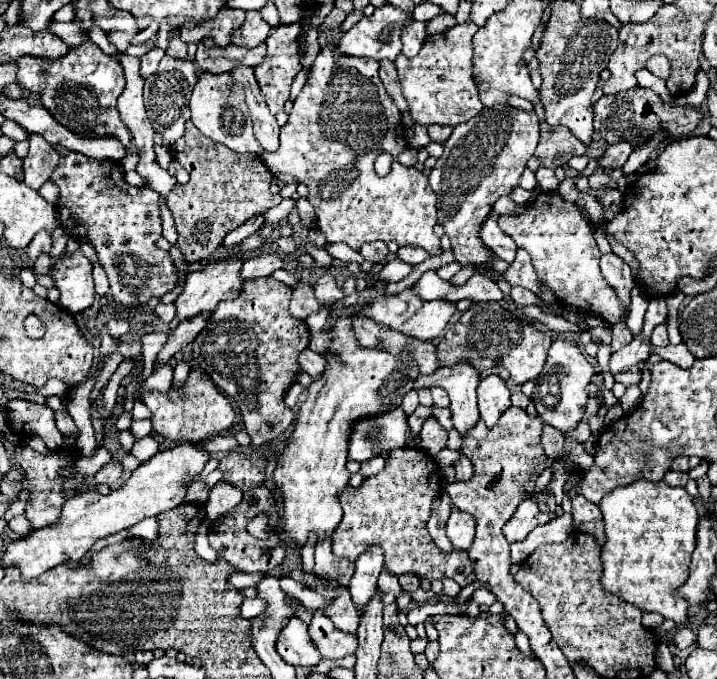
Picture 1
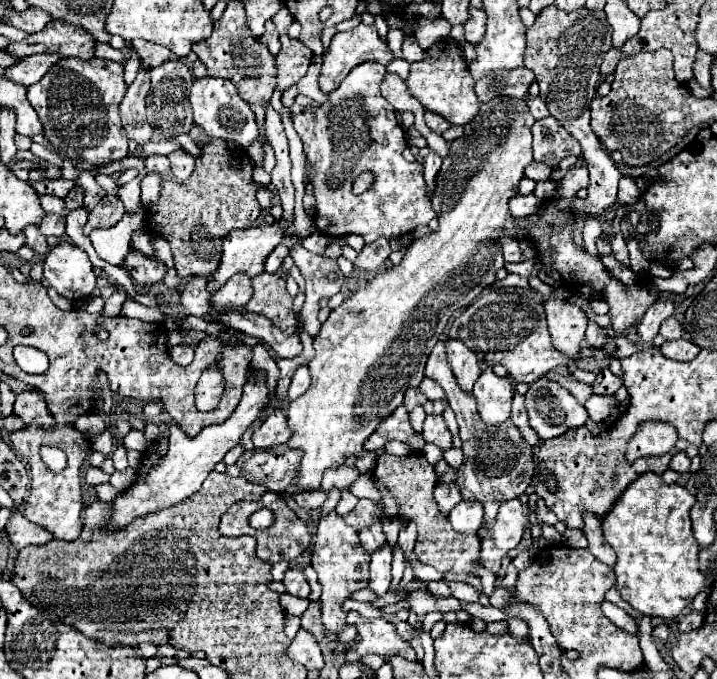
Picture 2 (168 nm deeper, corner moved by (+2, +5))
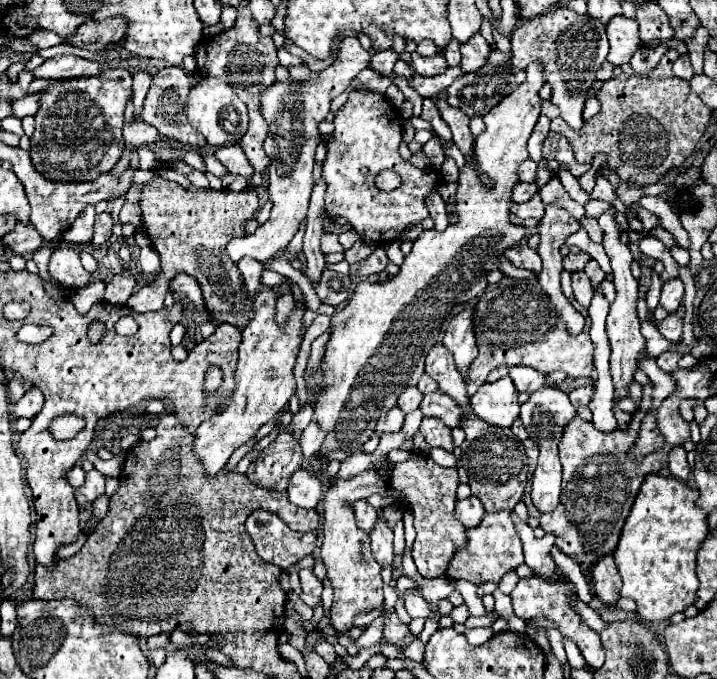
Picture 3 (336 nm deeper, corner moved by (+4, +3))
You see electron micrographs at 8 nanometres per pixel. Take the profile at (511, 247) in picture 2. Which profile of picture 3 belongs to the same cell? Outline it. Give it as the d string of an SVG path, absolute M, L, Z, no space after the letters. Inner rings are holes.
M526 243L516 245L516 247L508 249L508 251L504 251L504 255L506 255L516 267L524 267L524 269L536 273L536 275L540 275L540 271L542 271L540 255L538 255L534 249L530 249Z

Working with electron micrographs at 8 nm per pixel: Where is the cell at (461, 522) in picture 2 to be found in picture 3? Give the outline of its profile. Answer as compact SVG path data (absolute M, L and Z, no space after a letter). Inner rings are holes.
M468 497L462 501L456 501L456 519L464 525L464 527L474 527L480 525L482 517L484 517L484 507L480 503L478 497Z

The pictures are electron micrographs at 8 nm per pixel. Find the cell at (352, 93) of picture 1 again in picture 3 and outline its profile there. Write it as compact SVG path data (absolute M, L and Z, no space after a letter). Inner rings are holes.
M352 91L344 107L336 111L334 125L336 131L330 137L324 137L328 143L328 155L322 171L322 177L328 181L326 211L342 215L362 239L370 239L376 245L388 245L396 241L410 223L420 223L428 217L424 201L434 187L440 185L440 171L432 167L418 169L400 157L400 117L380 93ZM360 167L368 167L368 173L360 173ZM384 169L392 169L402 175L402 185L390 193L378 191L374 185L374 177Z

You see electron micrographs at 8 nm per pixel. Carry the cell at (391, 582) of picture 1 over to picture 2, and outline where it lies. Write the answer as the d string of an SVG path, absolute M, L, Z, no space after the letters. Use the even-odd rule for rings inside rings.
M386 519L384 521L384 533L386 533L388 545L392 549L396 549L396 543L398 543L398 529L400 529L400 521L398 519Z

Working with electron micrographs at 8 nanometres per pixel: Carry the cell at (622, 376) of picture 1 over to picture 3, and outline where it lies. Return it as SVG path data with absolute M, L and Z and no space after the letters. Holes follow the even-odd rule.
M592 385L578 387L578 389L574 389L574 391L570 393L570 401L572 401L574 407L578 407L578 405L588 405L590 399L592 399L592 395L594 395L594 387L592 387Z

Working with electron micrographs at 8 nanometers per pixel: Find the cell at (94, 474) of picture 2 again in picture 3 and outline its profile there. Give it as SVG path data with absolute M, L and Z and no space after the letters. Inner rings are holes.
M74 465L68 473L66 473L66 481L76 489L76 487L80 487L82 483L84 483L84 469L82 467L78 467L78 465Z

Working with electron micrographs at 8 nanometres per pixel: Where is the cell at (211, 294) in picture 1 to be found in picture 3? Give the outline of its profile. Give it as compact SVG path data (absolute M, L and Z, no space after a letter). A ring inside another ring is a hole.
M356 37L342 39L342 47L338 53L338 59L324 71L316 73L316 81L308 83L300 89L300 95L296 95L296 89L288 85L288 79L276 79L284 83L270 85L260 95L260 109L268 123L268 139L264 141L266 155L270 157L268 165L268 195L274 203L268 223L260 225L254 235L248 237L236 237L228 243L228 255L234 263L238 263L244 255L252 255L260 263L270 261L280 249L284 249L292 237L298 231L300 221L306 217L308 203L310 203L310 191L314 185L312 179L312 167L314 167L314 153L322 139L322 133L318 131L318 125L326 119L330 113L330 103L336 95L340 95L350 81L368 67L370 53L362 49L360 41Z

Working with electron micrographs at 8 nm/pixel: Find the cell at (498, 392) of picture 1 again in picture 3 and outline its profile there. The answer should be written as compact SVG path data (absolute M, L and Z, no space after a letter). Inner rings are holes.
M502 377L496 383L484 383L470 397L470 405L476 417L496 427L512 427L520 415L518 391L510 377Z

